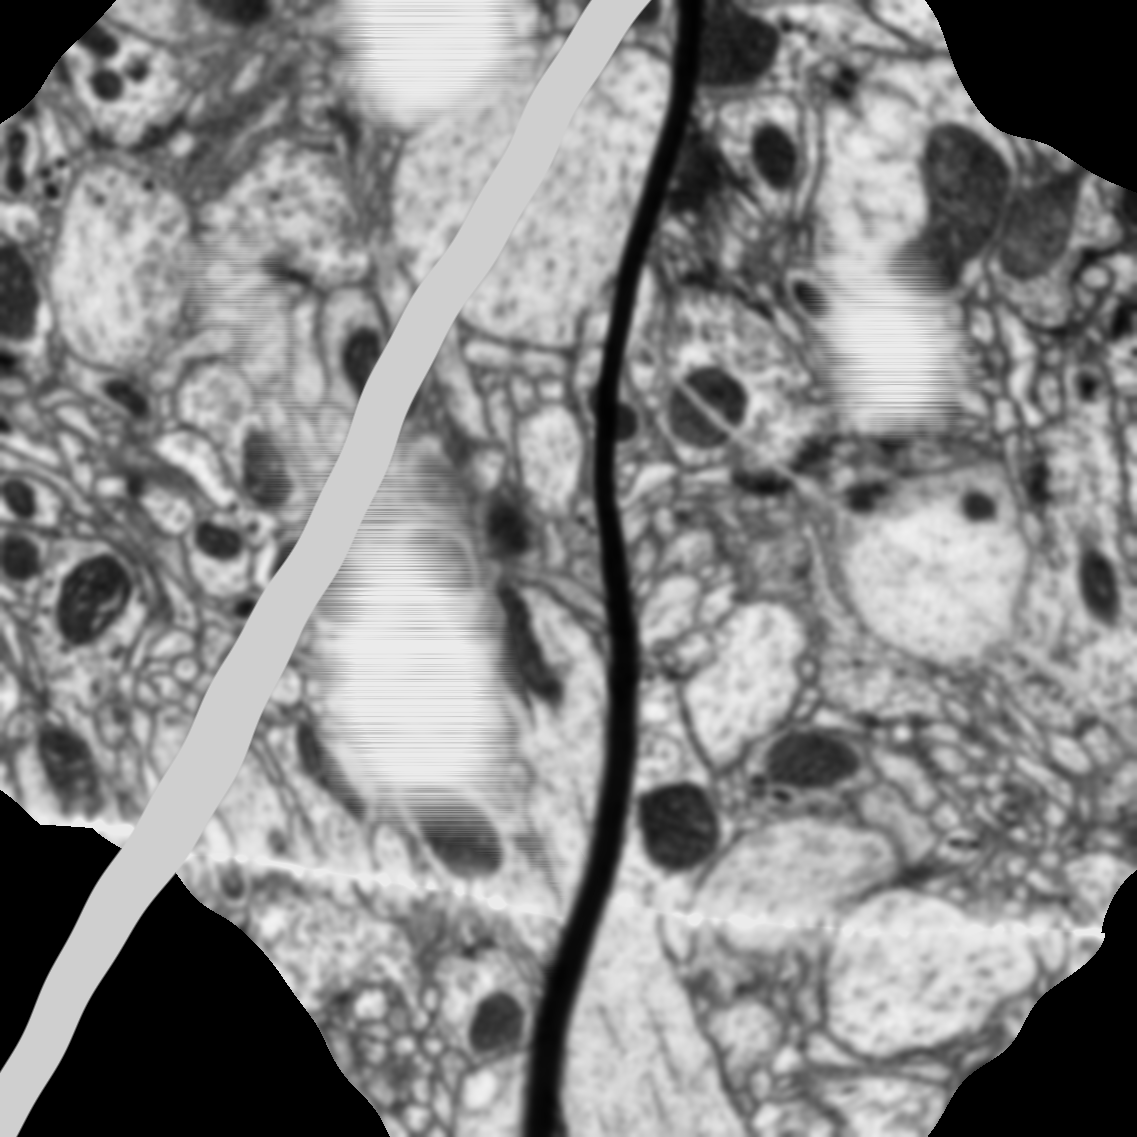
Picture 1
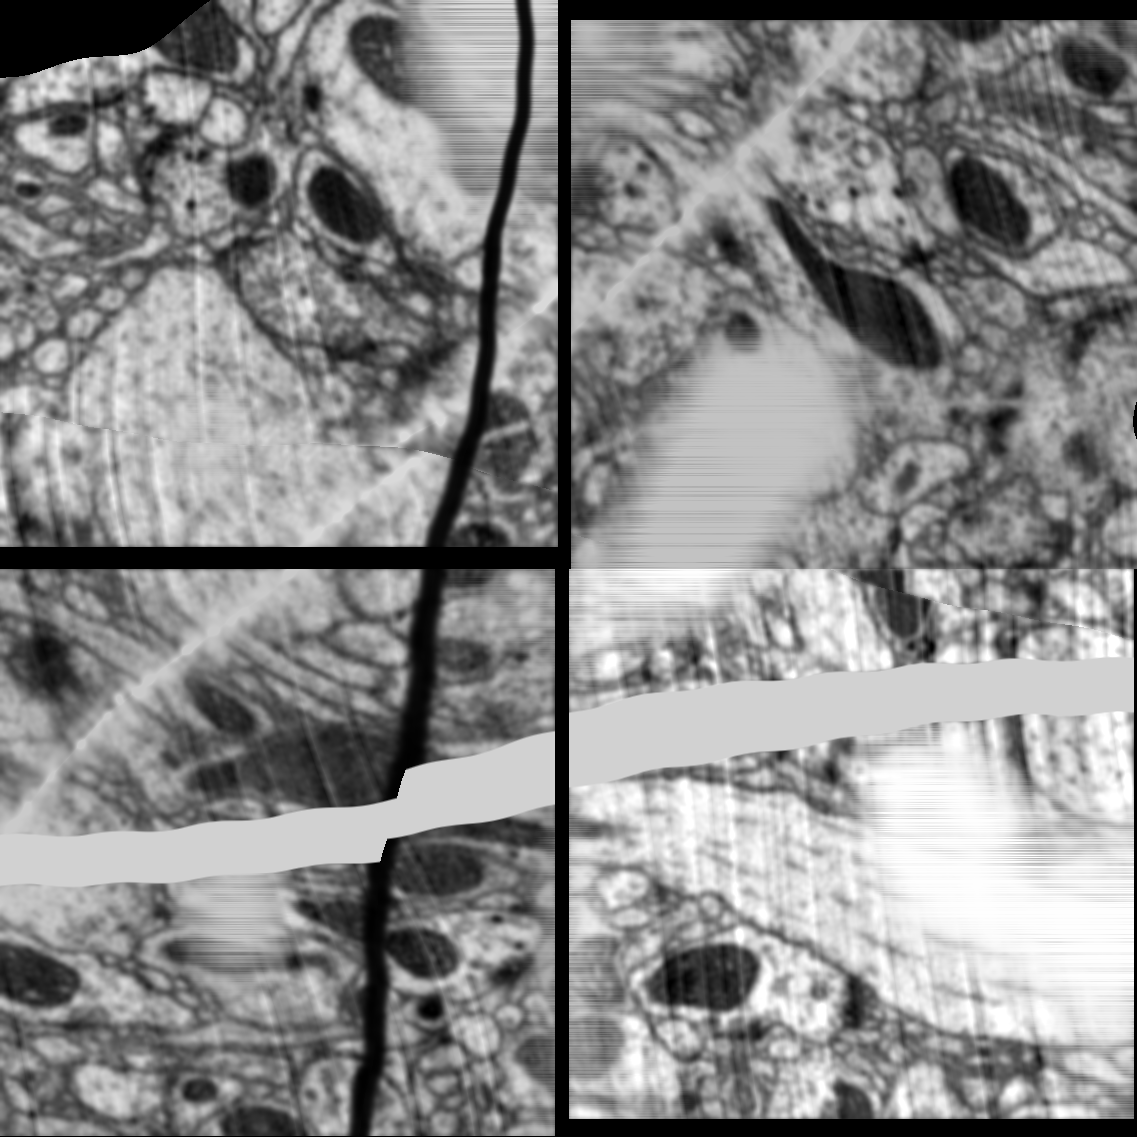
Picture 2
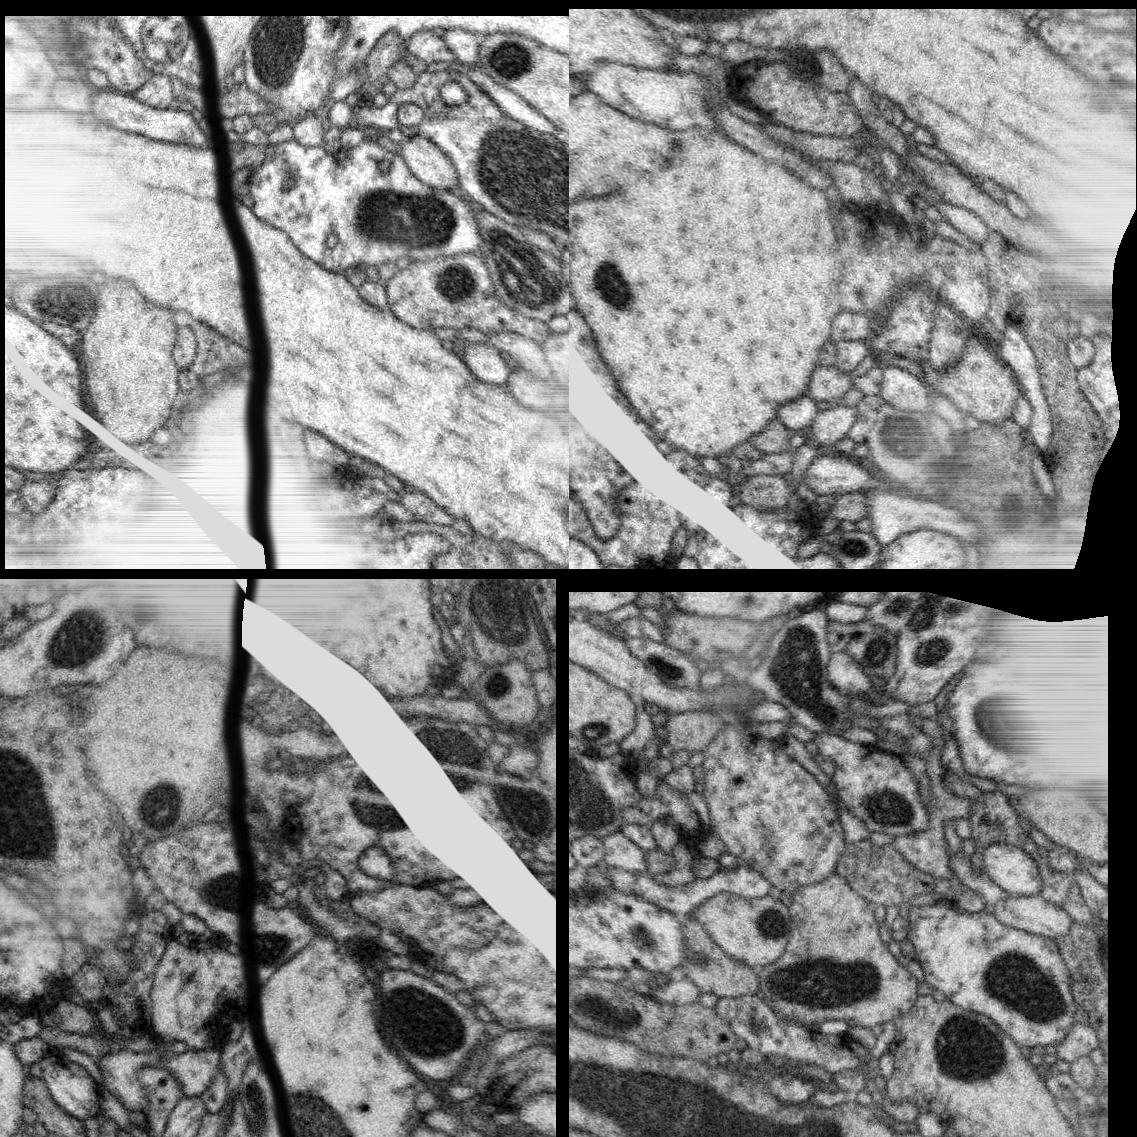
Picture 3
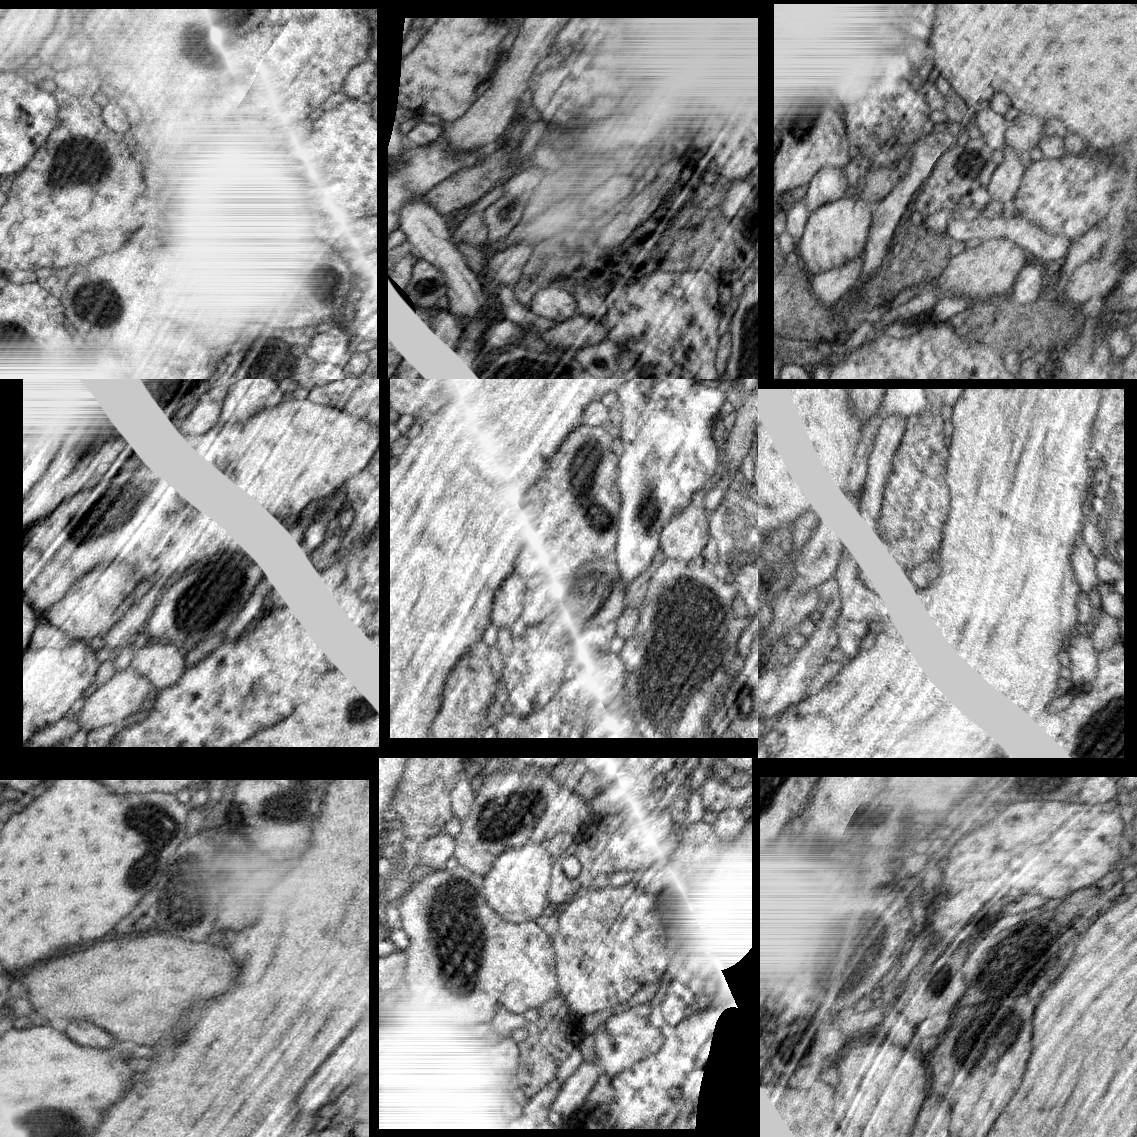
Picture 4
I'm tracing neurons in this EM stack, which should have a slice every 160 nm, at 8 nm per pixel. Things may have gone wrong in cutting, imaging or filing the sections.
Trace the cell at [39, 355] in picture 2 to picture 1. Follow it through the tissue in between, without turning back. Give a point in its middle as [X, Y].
[524, 14]

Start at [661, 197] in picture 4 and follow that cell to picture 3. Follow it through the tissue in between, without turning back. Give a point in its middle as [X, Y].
[120, 1071]

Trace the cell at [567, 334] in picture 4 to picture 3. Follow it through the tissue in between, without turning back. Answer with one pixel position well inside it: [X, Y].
[196, 1071]

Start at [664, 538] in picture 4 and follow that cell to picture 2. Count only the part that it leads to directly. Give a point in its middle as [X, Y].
[680, 1039]

